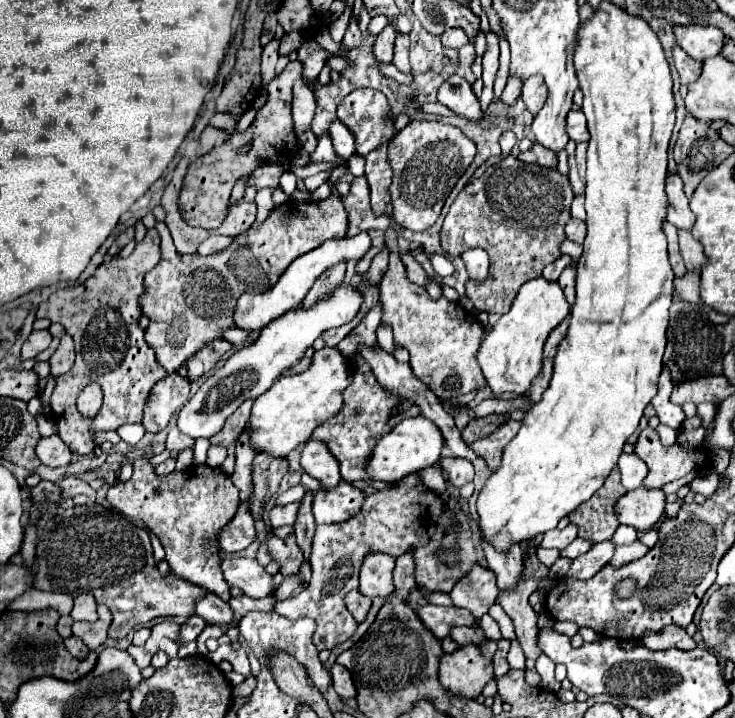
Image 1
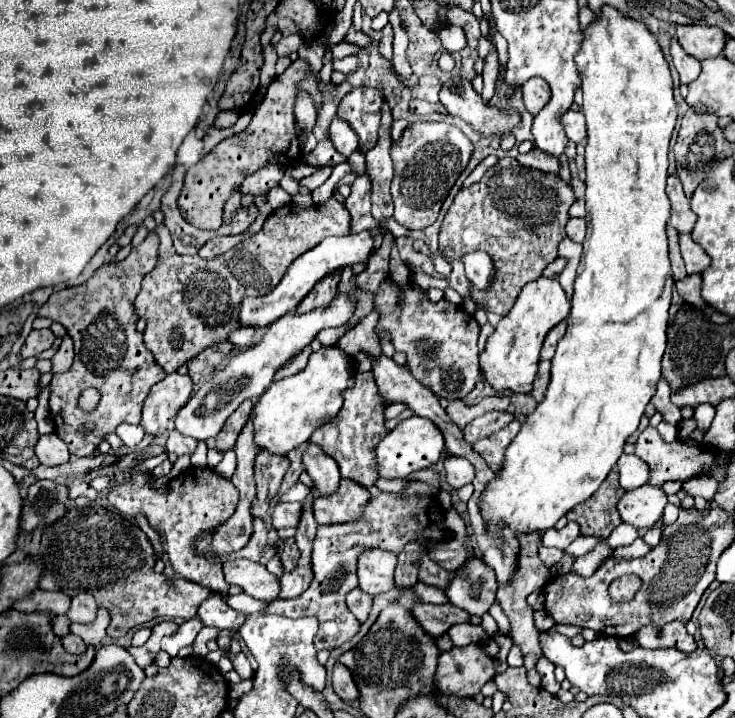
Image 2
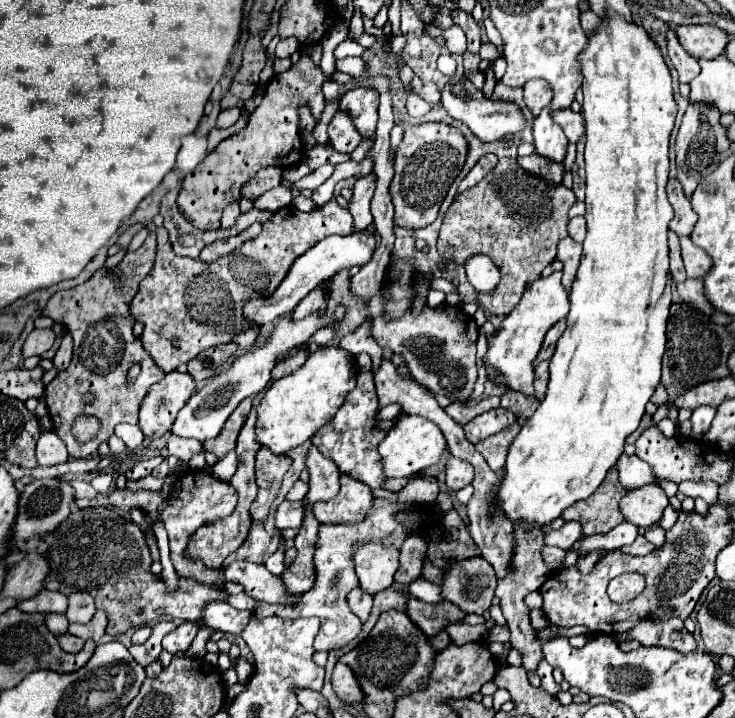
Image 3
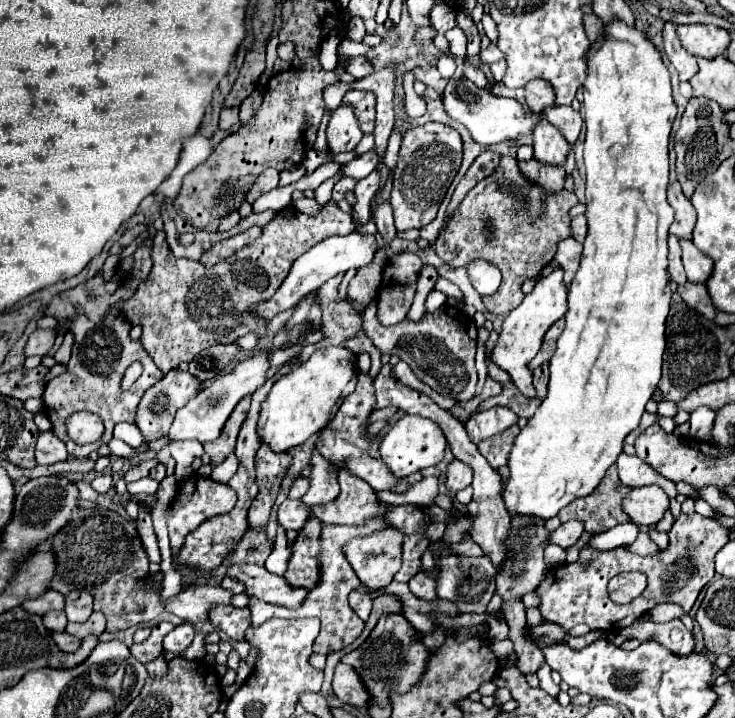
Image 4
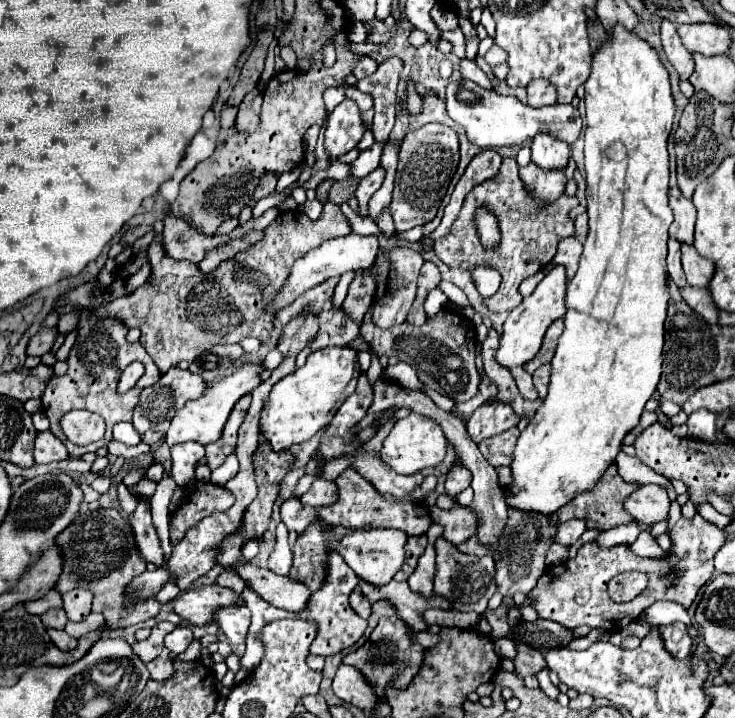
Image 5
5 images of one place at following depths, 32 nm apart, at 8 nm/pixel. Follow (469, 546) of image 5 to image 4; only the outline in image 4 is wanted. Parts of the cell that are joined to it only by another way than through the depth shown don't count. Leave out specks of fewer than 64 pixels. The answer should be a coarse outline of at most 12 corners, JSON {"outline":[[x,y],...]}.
{"outline":[[472,538],[450,544],[448,547],[455,554],[464,556],[482,556],[478,544]]}

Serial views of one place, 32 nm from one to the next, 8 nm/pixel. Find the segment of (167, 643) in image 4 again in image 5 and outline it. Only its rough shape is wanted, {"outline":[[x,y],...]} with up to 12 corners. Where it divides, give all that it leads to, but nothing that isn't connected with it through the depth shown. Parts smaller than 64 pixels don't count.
{"outline":[[174,628],[164,640],[174,656],[192,642],[190,628]]}

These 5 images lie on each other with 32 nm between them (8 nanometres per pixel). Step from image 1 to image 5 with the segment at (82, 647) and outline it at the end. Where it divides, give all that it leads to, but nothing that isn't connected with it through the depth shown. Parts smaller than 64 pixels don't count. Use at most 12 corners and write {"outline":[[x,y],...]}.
{"outline":[[46,630],[50,640],[60,650],[72,650],[76,638],[64,630]]}

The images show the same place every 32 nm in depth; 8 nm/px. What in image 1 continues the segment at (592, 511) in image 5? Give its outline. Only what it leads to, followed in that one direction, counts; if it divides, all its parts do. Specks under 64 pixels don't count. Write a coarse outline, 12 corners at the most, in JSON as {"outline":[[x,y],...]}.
{"outline":[[614,468],[600,492],[572,512],[578,536],[610,540],[620,526],[614,504],[624,494]]}

